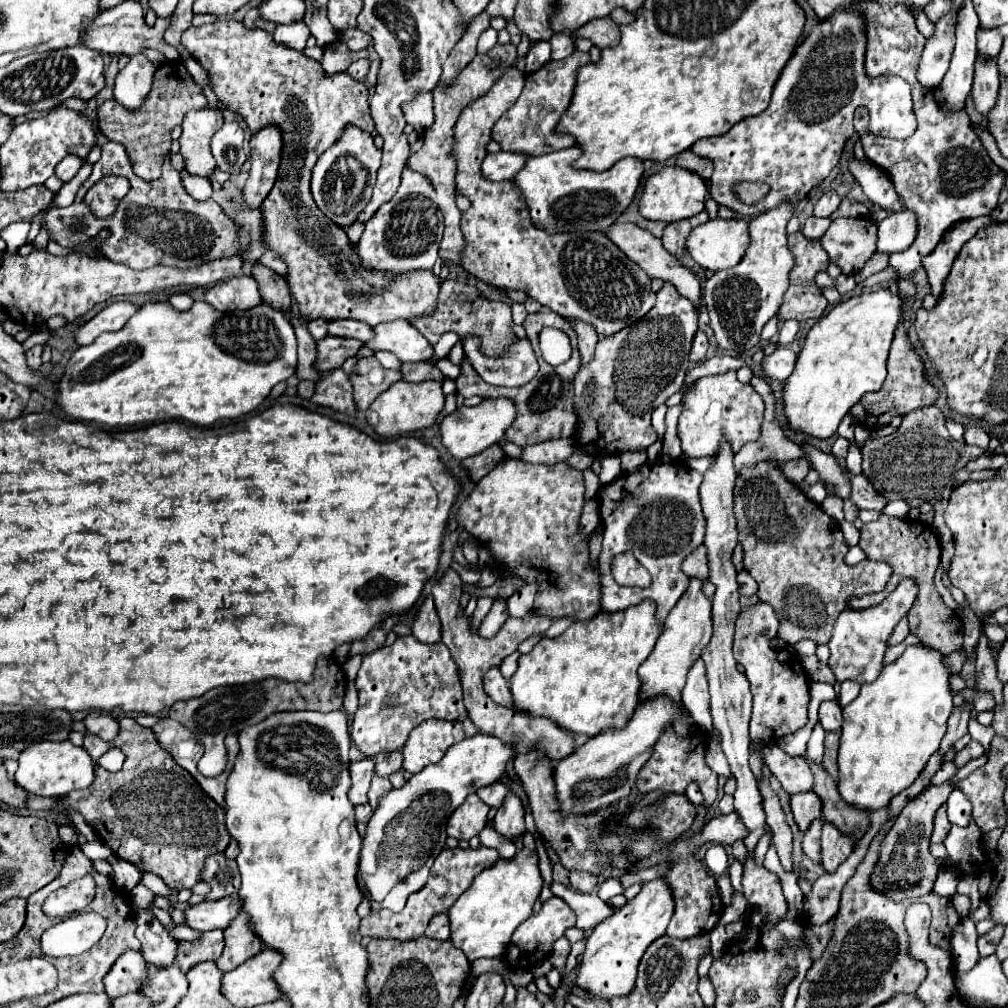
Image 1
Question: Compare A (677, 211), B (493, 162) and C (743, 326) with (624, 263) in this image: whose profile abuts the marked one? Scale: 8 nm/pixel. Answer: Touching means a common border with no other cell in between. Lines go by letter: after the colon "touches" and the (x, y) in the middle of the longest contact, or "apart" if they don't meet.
A: apart
B: touches (487, 177)
C: apart

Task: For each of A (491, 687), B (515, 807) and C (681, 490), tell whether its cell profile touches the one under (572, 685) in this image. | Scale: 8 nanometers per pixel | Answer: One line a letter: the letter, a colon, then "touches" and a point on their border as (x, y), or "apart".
A: touches (510, 692)
B: apart
C: touches (638, 604)

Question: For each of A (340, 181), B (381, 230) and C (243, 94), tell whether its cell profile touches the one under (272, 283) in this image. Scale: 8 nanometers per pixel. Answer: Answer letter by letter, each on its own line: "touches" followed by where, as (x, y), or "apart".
A: apart
B: apart
C: touches (288, 287)

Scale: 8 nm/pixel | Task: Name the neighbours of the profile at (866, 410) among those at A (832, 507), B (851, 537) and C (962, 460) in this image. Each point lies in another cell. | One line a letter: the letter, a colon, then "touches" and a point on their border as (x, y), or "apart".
A: apart
B: apart
C: touches (917, 409)

